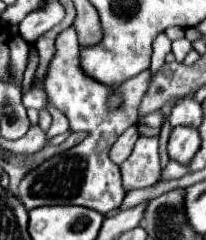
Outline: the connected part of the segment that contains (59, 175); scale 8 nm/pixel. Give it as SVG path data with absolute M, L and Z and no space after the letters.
M69 26L55 40L55 54L45 74L45 92L49 100L67 116L71 130L73 127L74 131L81 129L81 132L87 132L87 136L83 142L79 142L79 146L73 146L65 154L57 154L45 160L35 170L27 172L19 182L19 196L27 210L49 204L77 204L77 206L93 208L105 216L107 212L115 210L125 196L125 190L121 186L119 166L113 164L107 154L113 142L119 138L119 134L123 134L129 126L137 124L139 102L143 100L143 94L147 94L149 90L151 72L143 70L135 78L121 84L119 92L123 104L115 112L111 112L107 110L107 94L111 94L113 90L85 76L79 66L77 54L79 54L79 42L75 34L75 26Z

